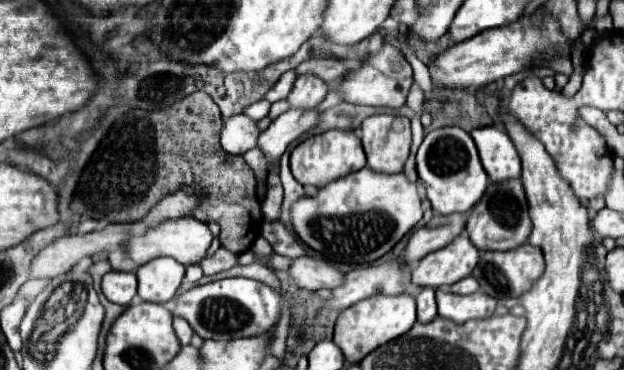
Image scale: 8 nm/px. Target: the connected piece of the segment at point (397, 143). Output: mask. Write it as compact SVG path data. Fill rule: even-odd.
M372 115L362 123L362 145L368 167L378 173L398 173L410 155L410 119L396 115Z

